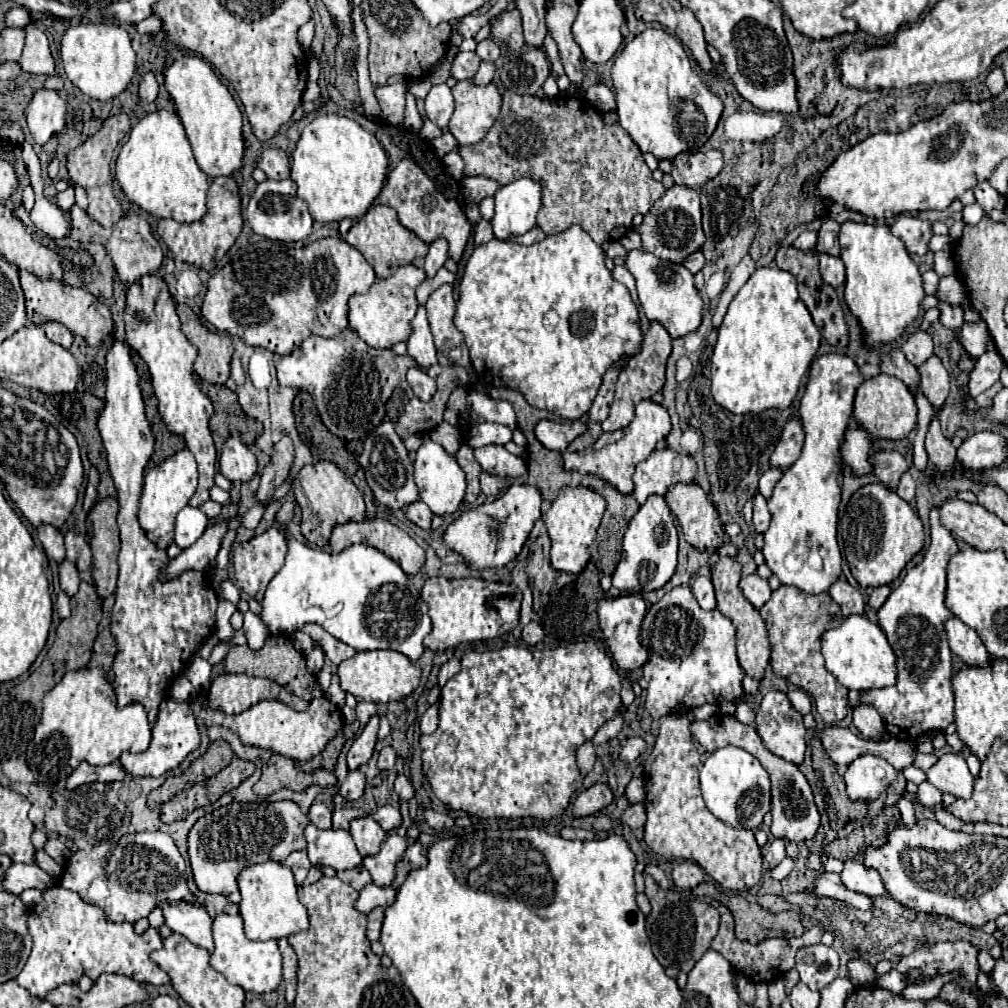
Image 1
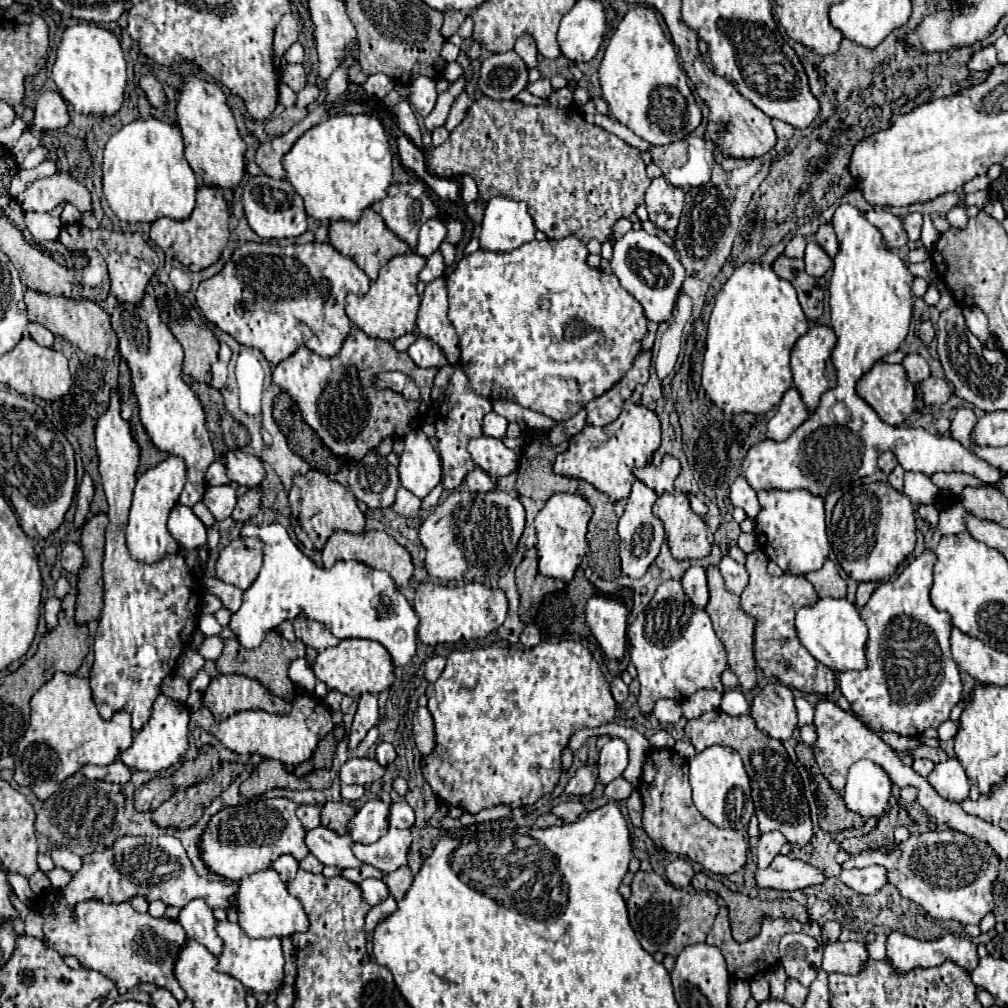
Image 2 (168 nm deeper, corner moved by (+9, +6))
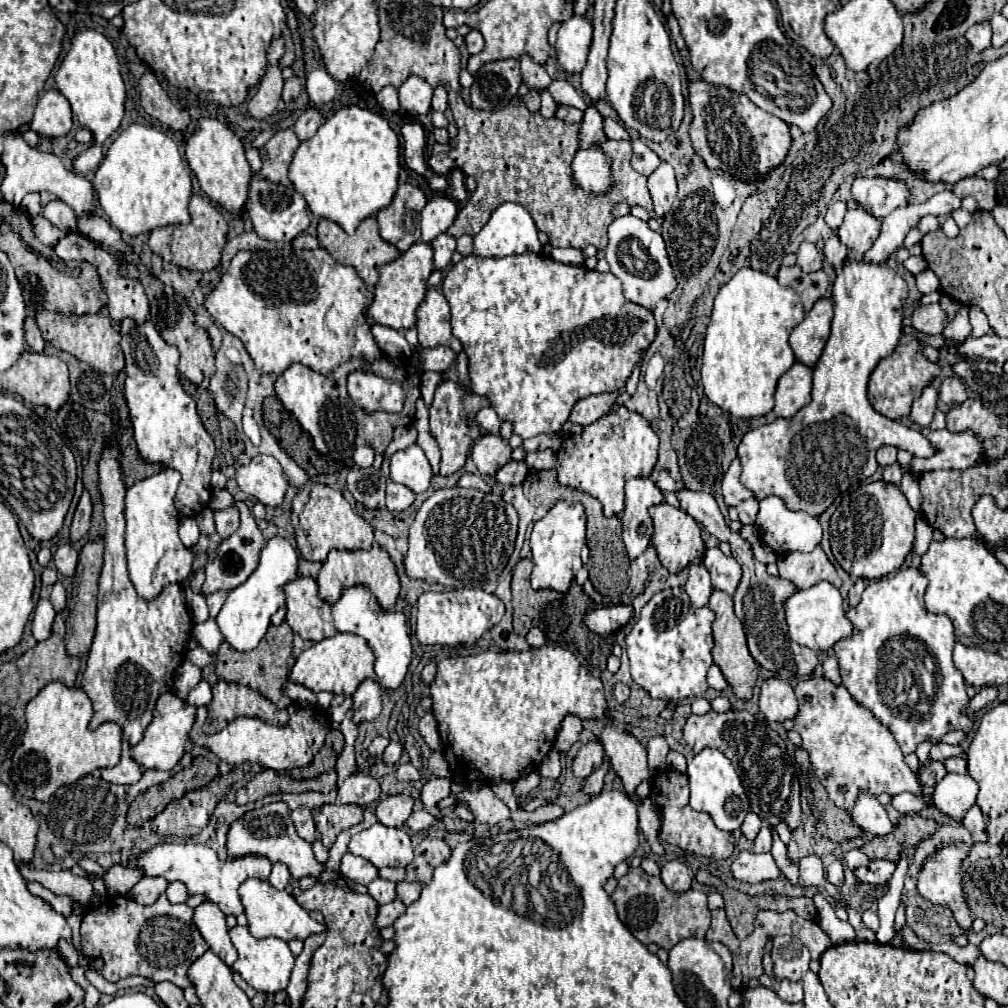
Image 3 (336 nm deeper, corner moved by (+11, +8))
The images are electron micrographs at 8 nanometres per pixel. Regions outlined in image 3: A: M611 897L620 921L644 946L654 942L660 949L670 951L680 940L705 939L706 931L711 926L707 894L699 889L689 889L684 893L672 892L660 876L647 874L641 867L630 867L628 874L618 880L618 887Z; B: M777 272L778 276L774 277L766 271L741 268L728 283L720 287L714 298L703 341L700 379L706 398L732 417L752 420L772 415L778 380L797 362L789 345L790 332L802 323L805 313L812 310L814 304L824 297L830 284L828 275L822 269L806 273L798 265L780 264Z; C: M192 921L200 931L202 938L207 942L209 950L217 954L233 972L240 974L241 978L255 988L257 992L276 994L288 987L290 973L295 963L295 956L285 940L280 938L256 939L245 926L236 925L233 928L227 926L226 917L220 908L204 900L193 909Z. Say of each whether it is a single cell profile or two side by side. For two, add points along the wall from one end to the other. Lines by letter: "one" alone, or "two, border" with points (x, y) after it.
A: one
B: two, border (777, 277), (783, 285), (791, 287), (795, 291), (805, 312)
C: two, border (229, 928), (228, 934), (231, 944), (237, 951), (237, 958), (231, 964), (231, 967)

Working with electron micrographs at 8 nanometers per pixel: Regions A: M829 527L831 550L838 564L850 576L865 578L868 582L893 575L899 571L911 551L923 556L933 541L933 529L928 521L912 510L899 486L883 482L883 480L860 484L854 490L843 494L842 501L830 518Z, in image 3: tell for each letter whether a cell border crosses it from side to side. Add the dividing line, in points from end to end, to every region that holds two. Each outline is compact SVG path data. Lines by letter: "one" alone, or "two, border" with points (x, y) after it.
A: two, border (918, 516), (914, 523), (913, 550)

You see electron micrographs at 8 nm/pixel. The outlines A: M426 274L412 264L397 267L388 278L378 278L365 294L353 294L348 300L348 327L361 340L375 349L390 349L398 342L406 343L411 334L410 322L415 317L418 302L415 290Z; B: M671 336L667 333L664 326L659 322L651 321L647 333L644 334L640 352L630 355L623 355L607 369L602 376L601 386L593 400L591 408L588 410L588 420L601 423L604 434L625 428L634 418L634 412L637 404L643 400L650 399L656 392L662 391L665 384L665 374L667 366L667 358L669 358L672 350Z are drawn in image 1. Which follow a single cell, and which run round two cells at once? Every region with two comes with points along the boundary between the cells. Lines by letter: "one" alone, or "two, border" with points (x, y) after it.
A: one
B: two, border (631, 356), (617, 376), (612, 402), (609, 406), (608, 414), (602, 423)

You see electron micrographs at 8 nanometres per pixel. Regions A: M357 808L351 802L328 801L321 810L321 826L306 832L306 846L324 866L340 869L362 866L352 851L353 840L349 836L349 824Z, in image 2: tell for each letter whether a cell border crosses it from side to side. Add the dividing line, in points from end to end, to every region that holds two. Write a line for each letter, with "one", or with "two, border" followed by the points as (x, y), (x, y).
A: two, border (321, 826), (323, 825), (340, 835), (348, 835)

